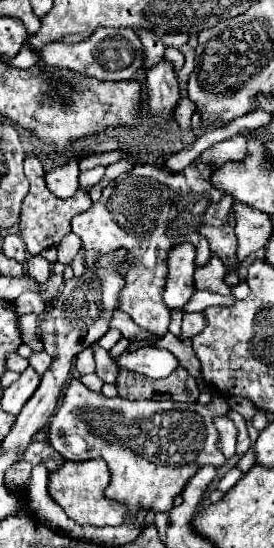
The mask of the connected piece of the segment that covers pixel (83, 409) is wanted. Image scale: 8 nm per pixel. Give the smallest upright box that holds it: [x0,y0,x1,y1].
[49,379,229,529]

